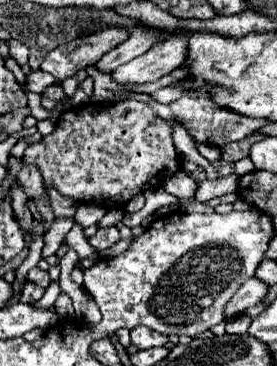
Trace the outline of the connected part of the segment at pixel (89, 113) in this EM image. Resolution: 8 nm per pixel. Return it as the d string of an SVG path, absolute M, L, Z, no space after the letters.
M124 99L124 101L118 101L118 103L88 103L88 105L78 105L78 107L72 107L72 109L64 111L62 117L56 123L56 129L50 135L46 135L38 143L32 143L32 145L26 147L24 161L26 163L36 163L40 167L40 173L42 173L44 181L54 185L64 197L72 197L76 203L92 203L92 205L104 205L104 207L124 207L134 195L140 195L148 189L152 189L152 187L162 185L162 181L166 177L170 177L172 173L176 173L180 169L180 157L178 157L178 153L174 149L174 143L172 143L172 127L166 121L162 121L148 103L140 103L136 99Z

